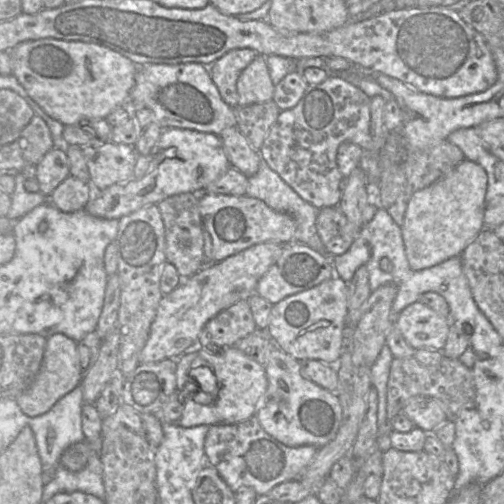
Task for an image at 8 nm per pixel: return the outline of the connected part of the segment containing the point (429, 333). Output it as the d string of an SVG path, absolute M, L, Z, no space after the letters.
M417 301L394 316L394 325L415 350L443 351L451 320Z

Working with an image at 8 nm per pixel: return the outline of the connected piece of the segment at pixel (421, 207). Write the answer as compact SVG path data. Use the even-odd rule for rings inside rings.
M464 159L439 180L412 196L405 213L402 235L407 259L413 270L427 269L460 256L485 229L487 186L488 177L484 168Z

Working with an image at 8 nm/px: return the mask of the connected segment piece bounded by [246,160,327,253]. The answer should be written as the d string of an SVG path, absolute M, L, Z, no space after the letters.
M261 160L257 173L248 177L246 195L265 202L270 208L277 212L286 213L294 218L297 224L295 241L303 243L312 249L327 253L316 227L316 220L320 209L304 200L290 185L288 185L278 173L273 171L265 160Z

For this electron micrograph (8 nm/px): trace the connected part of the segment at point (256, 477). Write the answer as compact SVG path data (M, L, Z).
M256 416L236 424L209 426L204 443L208 465L216 468L231 490L236 493L242 487L251 487L258 496L267 494L280 483L297 479L318 449L310 445L288 447L282 444L263 430Z

